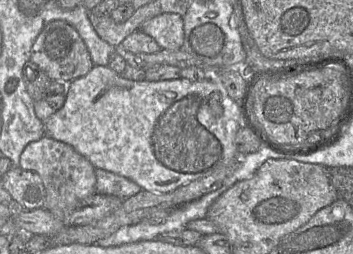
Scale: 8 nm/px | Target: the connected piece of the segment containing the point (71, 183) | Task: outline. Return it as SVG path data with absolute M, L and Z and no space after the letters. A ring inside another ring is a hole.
M44 135L29 143L20 156L19 167L37 173L45 187L44 209L69 209L96 193L95 167L71 145Z

